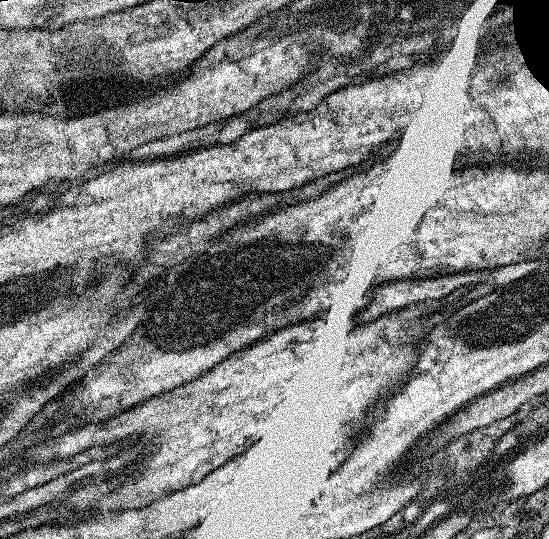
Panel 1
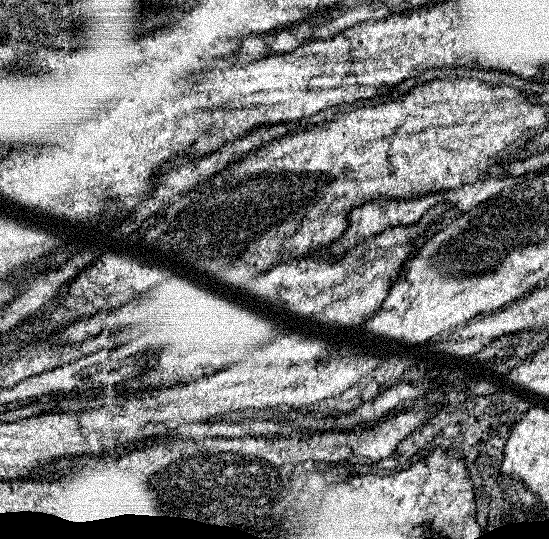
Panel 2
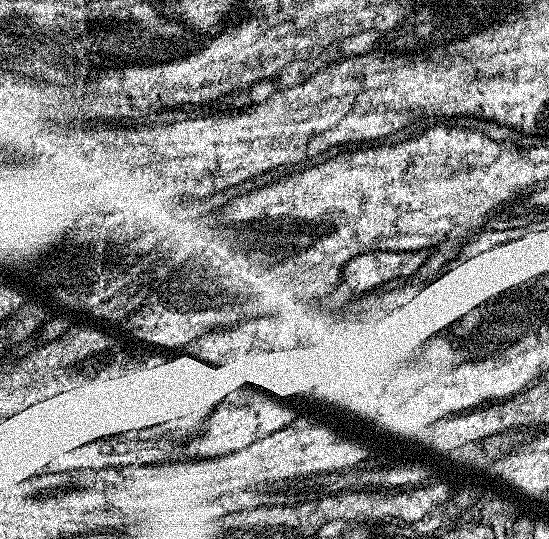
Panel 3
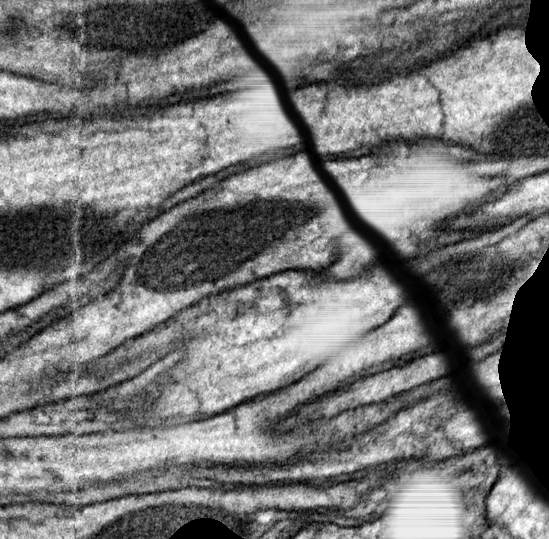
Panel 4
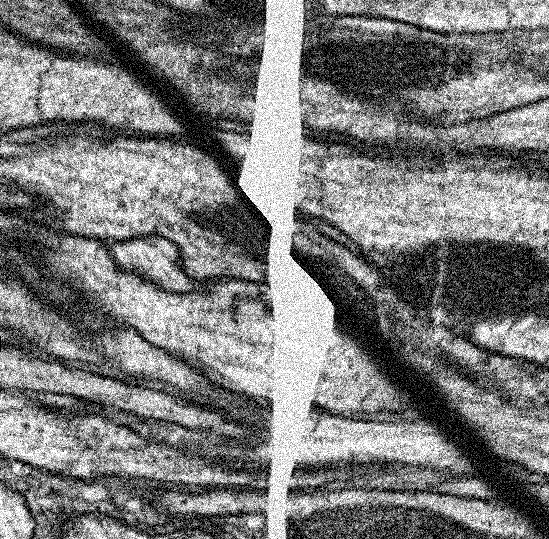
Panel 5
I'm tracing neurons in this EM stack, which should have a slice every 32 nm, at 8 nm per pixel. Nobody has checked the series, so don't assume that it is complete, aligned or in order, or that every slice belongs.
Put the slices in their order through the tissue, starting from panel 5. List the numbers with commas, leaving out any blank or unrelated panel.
5, 4, 3, 2, 1

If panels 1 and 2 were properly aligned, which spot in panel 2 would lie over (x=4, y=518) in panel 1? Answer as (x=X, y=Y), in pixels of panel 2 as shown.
(x=6, y=404)

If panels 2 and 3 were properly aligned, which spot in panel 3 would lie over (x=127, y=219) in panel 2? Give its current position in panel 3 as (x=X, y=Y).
(x=156, y=243)

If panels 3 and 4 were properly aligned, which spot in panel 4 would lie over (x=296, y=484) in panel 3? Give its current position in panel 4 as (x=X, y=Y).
(x=235, y=471)

